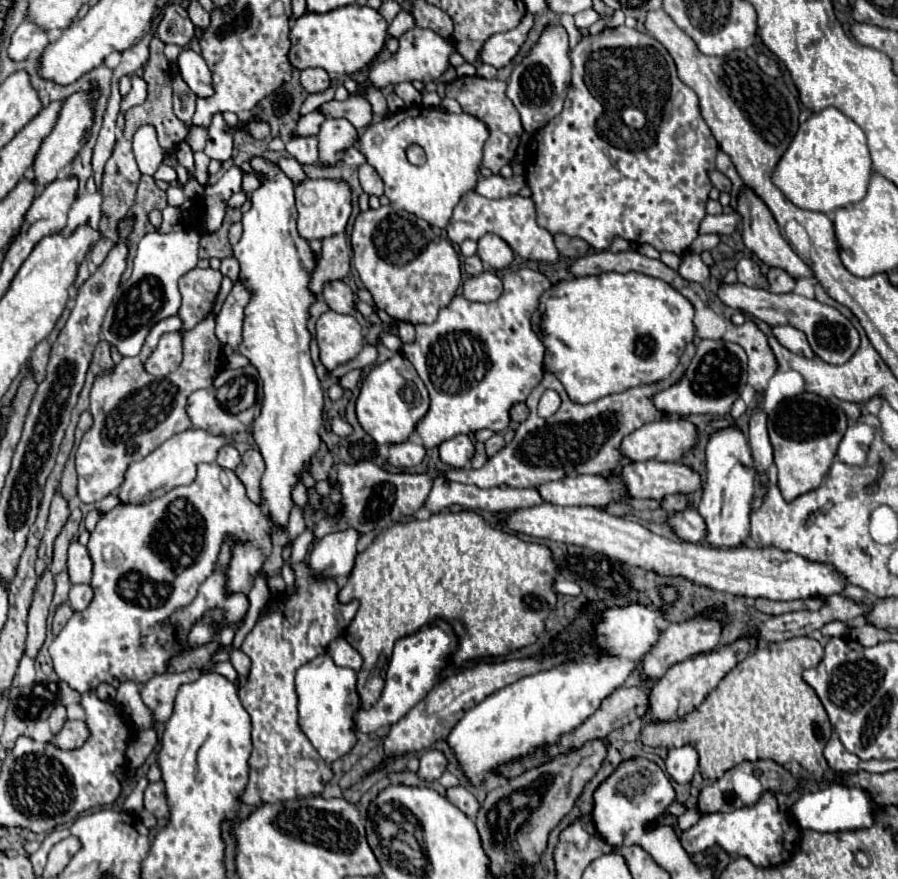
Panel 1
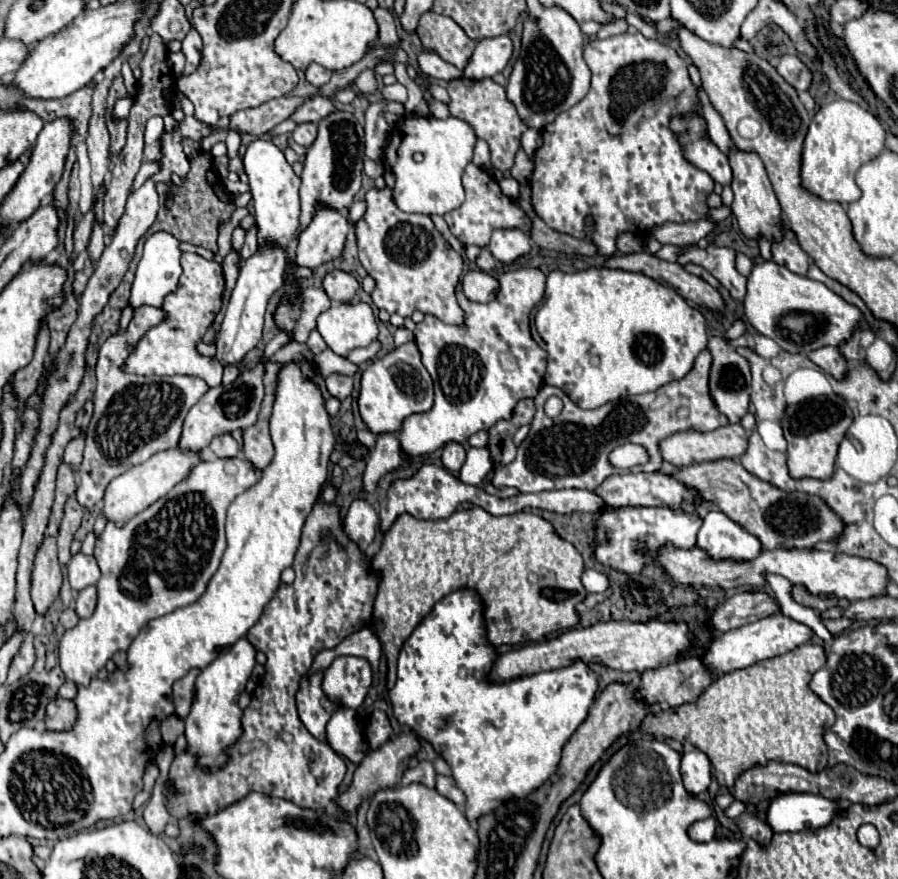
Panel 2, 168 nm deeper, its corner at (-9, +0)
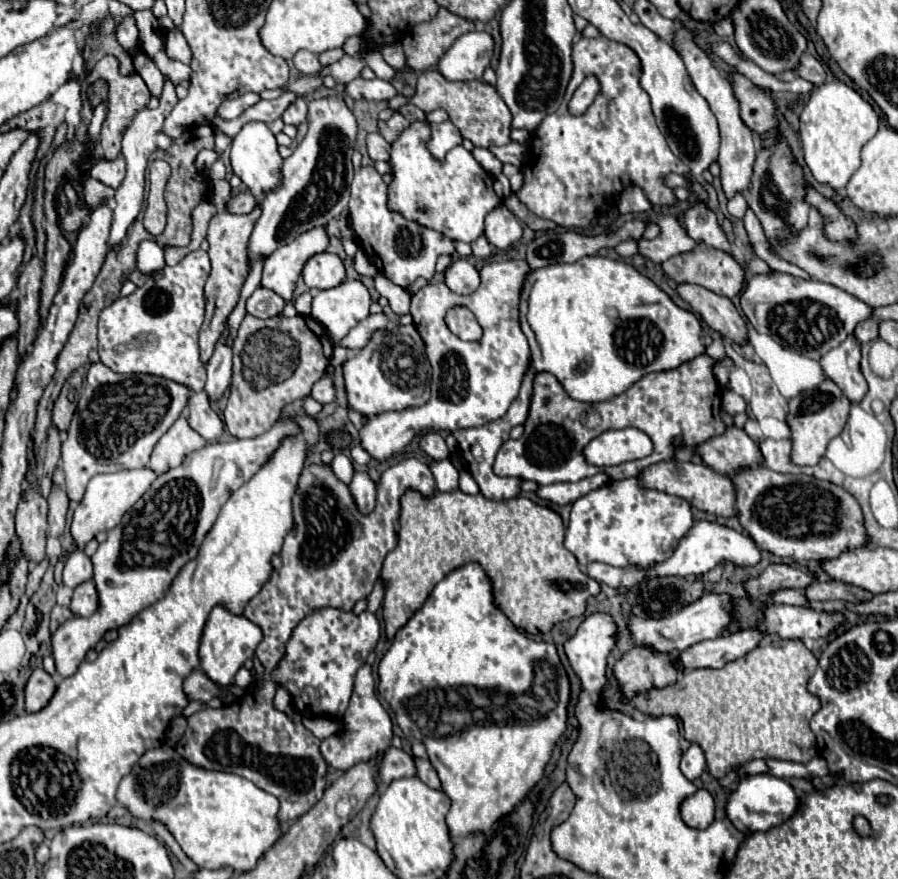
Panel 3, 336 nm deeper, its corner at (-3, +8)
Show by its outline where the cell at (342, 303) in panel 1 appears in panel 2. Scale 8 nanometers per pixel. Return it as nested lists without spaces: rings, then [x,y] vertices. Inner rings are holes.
[[[333,270],[323,278],[323,288],[327,292],[327,296],[331,300],[337,302],[349,302],[357,290],[359,290],[359,282],[353,274],[343,272],[343,270]]]

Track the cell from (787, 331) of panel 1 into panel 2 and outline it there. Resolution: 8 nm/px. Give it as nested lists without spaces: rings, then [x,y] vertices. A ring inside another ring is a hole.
[[[823,346],[819,350],[809,352],[809,360],[839,380],[845,376],[845,358],[833,346]]]

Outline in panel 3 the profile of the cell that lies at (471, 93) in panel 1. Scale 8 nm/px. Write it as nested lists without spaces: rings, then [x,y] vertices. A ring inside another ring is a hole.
[[[425,70],[417,78],[417,88],[411,98],[407,96],[395,96],[387,100],[387,108],[399,110],[405,102],[411,102],[419,106],[425,114],[433,112],[435,108],[445,108],[449,114],[449,120],[459,128],[461,136],[471,140],[475,146],[487,148],[487,146],[505,146],[509,144],[509,132],[511,132],[511,114],[507,104],[501,100],[497,90],[489,84],[483,84],[481,80],[469,80],[469,82],[445,82],[437,70]]]

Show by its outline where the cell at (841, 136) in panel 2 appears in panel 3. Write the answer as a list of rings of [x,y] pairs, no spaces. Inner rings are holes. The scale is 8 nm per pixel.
[[[835,80],[815,88],[815,92],[811,94],[809,102],[801,112],[799,128],[805,162],[811,168],[813,176],[823,184],[841,190],[859,168],[861,148],[869,138],[873,138],[877,128],[879,116],[875,114],[873,106],[847,84]]]

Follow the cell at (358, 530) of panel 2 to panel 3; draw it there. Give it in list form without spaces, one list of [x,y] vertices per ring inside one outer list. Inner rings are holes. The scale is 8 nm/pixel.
[[[355,472],[349,488],[351,488],[353,496],[355,496],[357,508],[363,514],[369,514],[373,510],[373,506],[375,506],[375,496],[377,496],[375,482],[369,478],[369,474],[367,472]]]

